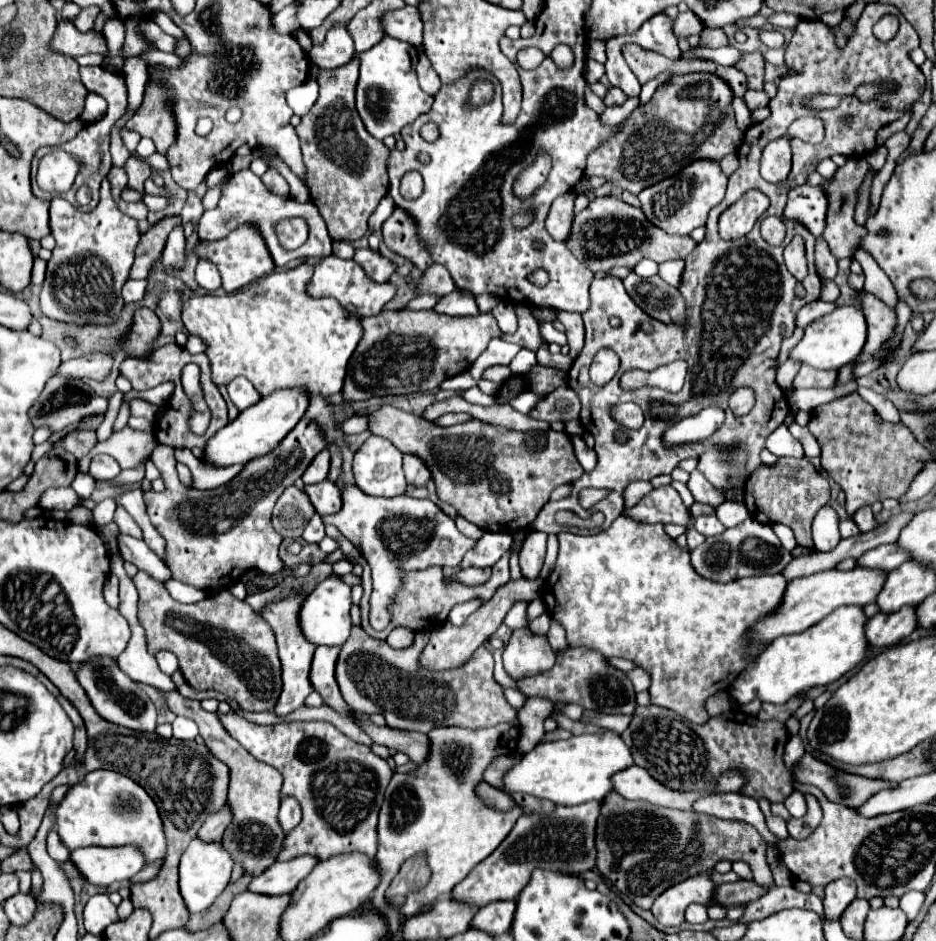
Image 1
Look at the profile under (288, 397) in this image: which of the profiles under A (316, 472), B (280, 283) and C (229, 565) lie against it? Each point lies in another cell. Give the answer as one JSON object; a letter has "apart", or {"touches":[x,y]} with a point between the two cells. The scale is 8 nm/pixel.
{"A":"apart","B":{"touches":[288,387]},"C":{"touches":[277,444]}}

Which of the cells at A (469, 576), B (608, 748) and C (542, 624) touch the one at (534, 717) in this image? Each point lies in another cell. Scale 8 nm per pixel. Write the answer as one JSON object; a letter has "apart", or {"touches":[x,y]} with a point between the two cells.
{"A":"apart","B":{"touches":[533,748]},"C":"apart"}

